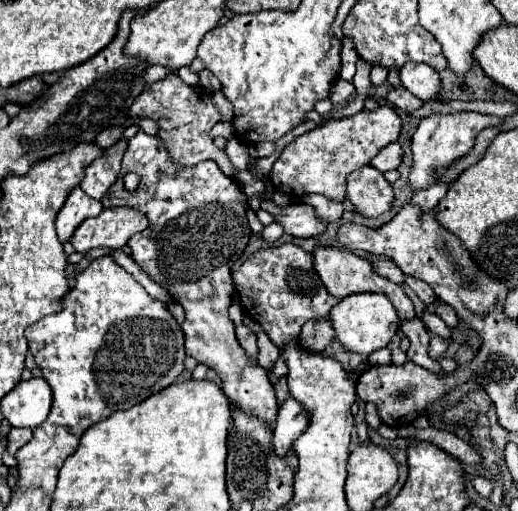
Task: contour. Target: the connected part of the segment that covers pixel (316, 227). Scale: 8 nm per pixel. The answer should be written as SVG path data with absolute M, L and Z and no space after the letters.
M271 201L263 203L263 209L275 217L275 221L283 227L283 231L291 237L317 237L325 231L325 225L315 217L313 207L303 203L289 203L285 207L277 207Z

